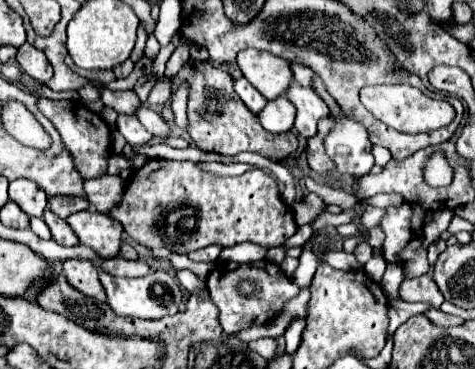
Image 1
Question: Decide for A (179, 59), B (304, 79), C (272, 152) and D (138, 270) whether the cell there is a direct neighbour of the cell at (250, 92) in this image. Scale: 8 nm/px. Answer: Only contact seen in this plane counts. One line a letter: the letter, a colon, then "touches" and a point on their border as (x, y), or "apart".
A: apart
B: apart
C: touches (242, 100)
D: apart

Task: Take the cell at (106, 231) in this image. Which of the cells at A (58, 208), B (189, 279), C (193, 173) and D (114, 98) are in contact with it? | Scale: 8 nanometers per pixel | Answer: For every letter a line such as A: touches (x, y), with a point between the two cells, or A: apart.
A: touches (78, 212)
B: apart
C: touches (117, 221)
D: apart

